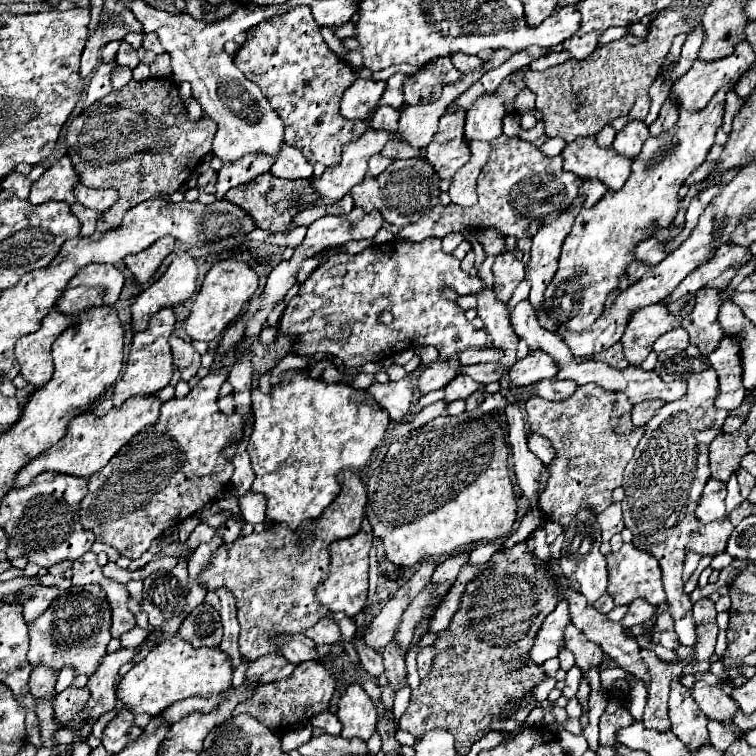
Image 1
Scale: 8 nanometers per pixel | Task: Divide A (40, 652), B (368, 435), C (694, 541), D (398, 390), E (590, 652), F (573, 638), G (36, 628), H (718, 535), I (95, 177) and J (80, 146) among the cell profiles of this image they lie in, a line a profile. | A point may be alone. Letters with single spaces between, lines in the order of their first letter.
A G
B
C H
D
E F
I J

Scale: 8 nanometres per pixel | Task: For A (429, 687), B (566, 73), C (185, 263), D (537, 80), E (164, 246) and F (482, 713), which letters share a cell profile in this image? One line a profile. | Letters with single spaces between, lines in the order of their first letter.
A F
B D
C
E

